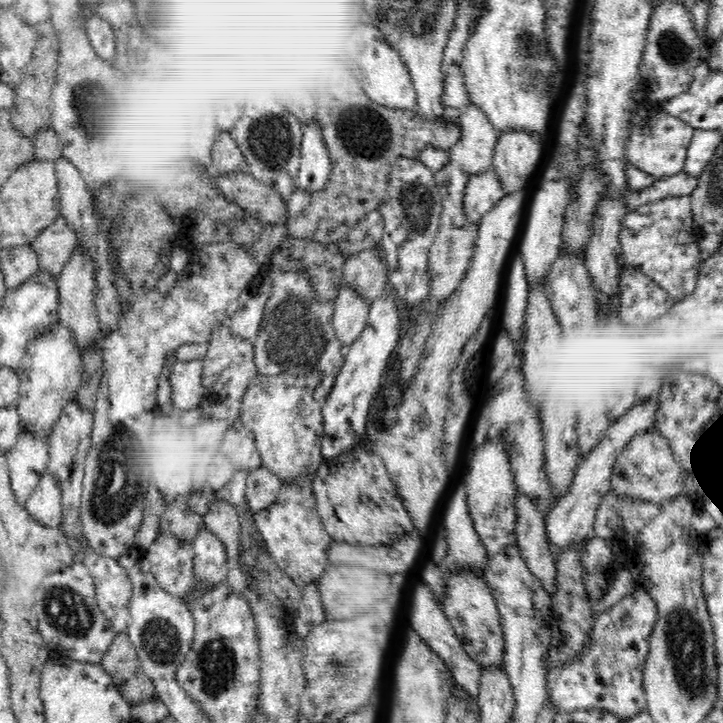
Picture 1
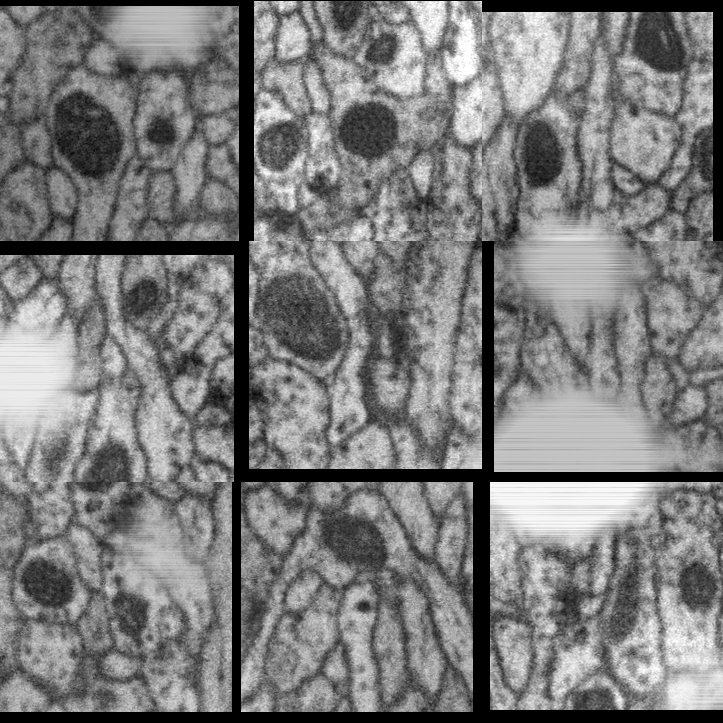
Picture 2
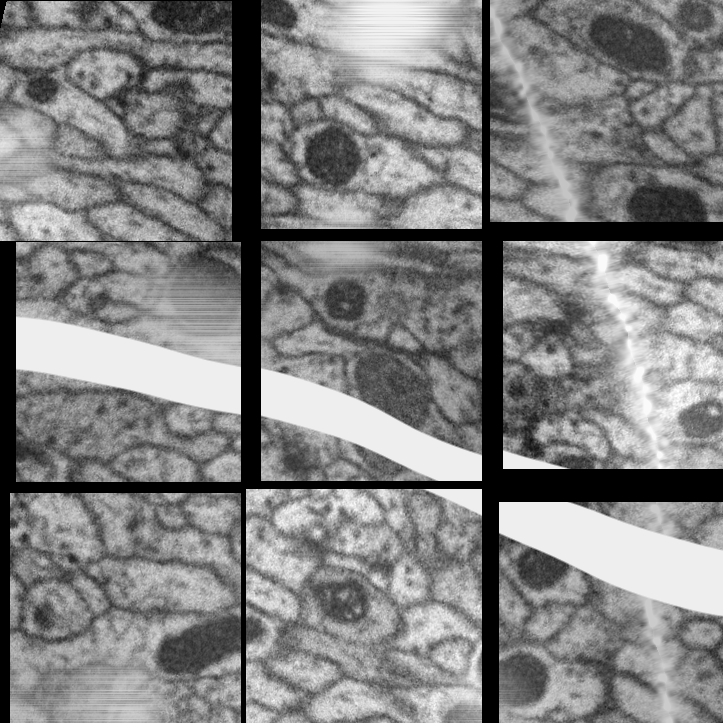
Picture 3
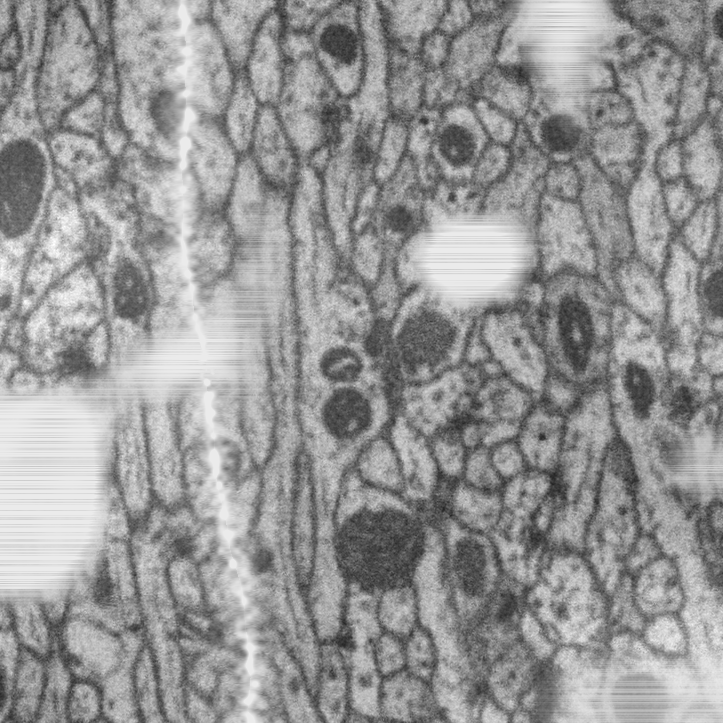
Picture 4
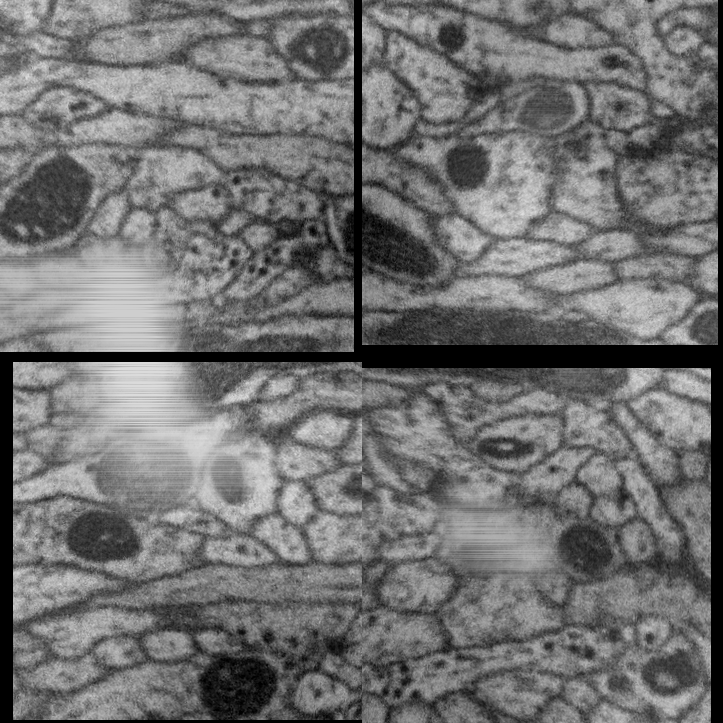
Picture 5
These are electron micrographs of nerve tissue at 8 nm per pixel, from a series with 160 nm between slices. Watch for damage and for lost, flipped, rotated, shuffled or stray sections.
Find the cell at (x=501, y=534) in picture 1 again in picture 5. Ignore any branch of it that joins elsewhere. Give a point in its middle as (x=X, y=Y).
(x=140, y=225)

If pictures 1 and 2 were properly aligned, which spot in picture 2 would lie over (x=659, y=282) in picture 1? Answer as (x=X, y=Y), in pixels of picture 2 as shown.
(x=688, y=293)

